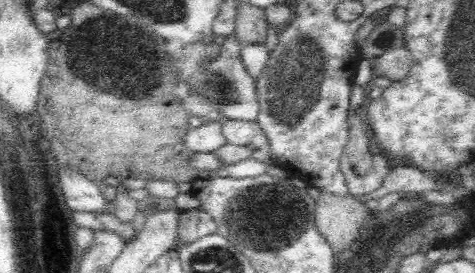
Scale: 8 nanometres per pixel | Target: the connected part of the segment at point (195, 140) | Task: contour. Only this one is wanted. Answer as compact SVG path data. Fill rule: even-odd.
M214 118L199 127L190 128L184 137L184 143L193 152L212 152L228 144L222 134L222 118Z

